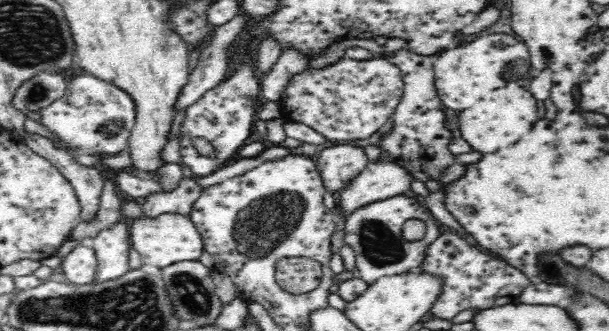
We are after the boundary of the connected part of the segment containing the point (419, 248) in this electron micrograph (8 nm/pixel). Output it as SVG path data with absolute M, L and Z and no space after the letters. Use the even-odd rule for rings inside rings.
M399 195L383 201L373 201L357 207L349 213L345 221L344 242L355 250L355 261L358 276L372 284L383 276L400 274L406 270L418 269L425 261L430 246L438 241L441 235L435 217L421 205L419 198ZM409 219L425 221L427 233L420 241L408 242L402 235L403 223Z

